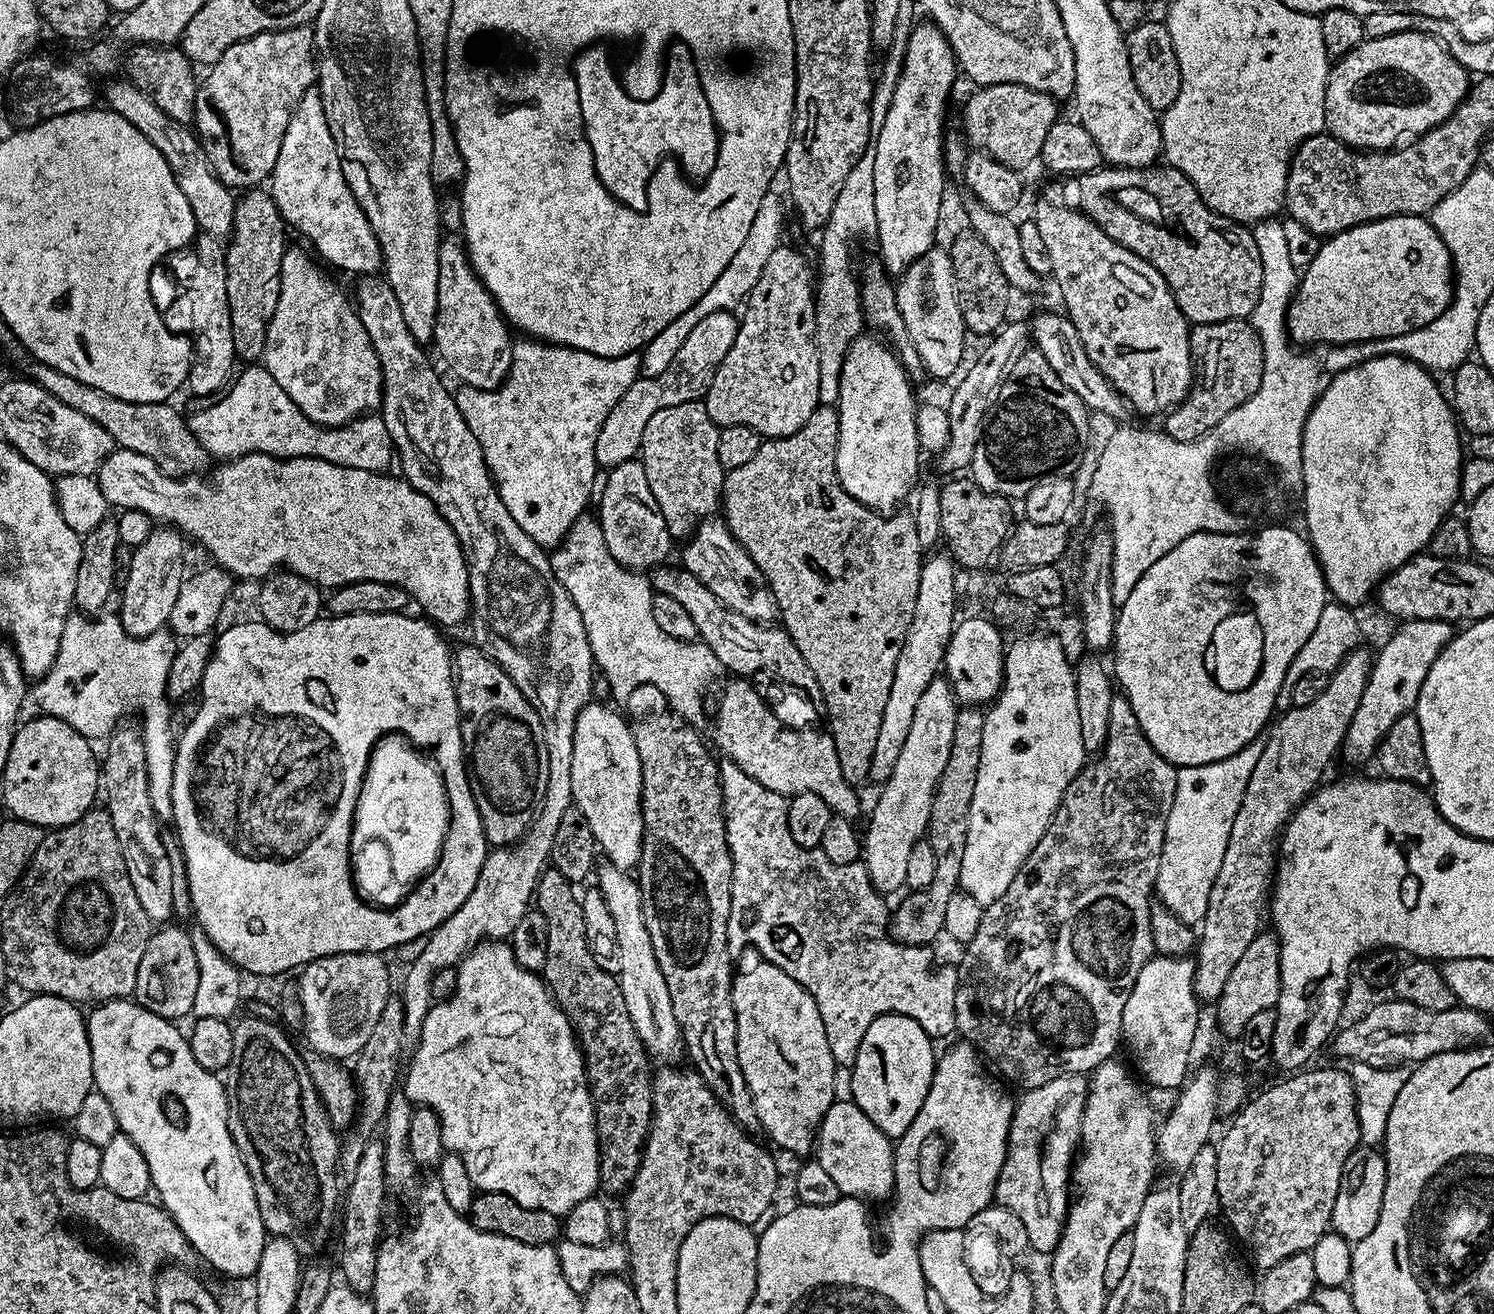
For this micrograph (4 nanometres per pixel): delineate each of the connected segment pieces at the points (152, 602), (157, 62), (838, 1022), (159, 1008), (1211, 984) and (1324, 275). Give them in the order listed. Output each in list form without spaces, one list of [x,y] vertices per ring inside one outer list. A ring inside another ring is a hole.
[[[156,526],[142,546],[132,549],[130,582],[122,589],[124,601],[118,609],[120,625],[132,636],[149,636],[167,625],[178,590],[186,578],[184,543],[185,537],[175,527]]]
[[[134,44],[127,49],[127,79],[138,86],[152,101],[158,110],[170,114],[180,124],[191,125],[196,114],[196,89],[198,76],[195,76],[194,65],[185,52],[176,46],[158,44]]]
[[[727,758],[719,761],[720,785],[724,795],[724,825],[726,826],[726,838],[728,849],[732,855],[732,905],[730,906],[730,918],[728,919],[728,943],[733,949],[743,950],[749,946],[756,949],[767,963],[778,966],[790,978],[794,978],[814,998],[818,1006],[818,1014],[822,1018],[822,1026],[826,1030],[826,1042],[830,1042],[832,1057],[837,1065],[851,1068],[858,1054],[858,1046],[862,1046],[862,1038],[866,1030],[870,1030],[870,1022],[874,1018],[884,1015],[885,1012],[896,1012],[899,1016],[914,1018],[927,1036],[939,1038],[939,1036],[953,1035],[956,1032],[956,1015],[954,1014],[954,994],[958,986],[956,968],[953,965],[936,964],[936,956],[931,947],[910,946],[899,944],[890,935],[890,904],[885,897],[872,884],[868,868],[864,863],[847,864],[838,866],[826,858],[823,850],[818,848],[803,848],[790,838],[790,826],[786,826],[786,814],[788,813],[788,800],[782,794],[774,790],[766,790],[762,782],[754,782],[746,770],[742,770],[733,760]]]
[[[160,926],[153,931],[142,962],[138,962],[138,982],[134,999],[150,1014],[158,1014],[173,1022],[192,1016],[194,997],[198,991],[198,961],[194,958],[192,934],[187,927]]]
[[[1357,646],[1328,676],[1328,685],[1306,706],[1289,707],[1280,721],[1267,733],[1268,740],[1263,741],[1262,758],[1254,766],[1254,774],[1250,774],[1250,782],[1246,782],[1246,790],[1242,802],[1238,806],[1238,814],[1234,814],[1234,822],[1230,826],[1230,839],[1226,846],[1226,854],[1222,858],[1222,866],[1214,878],[1214,886],[1210,890],[1210,902],[1202,921],[1202,931],[1198,936],[1198,947],[1194,952],[1196,973],[1192,979],[1192,989],[1197,1000],[1205,1005],[1215,1005],[1219,1000],[1226,982],[1230,982],[1230,973],[1242,953],[1260,935],[1260,911],[1265,911],[1266,901],[1270,896],[1270,885],[1274,880],[1278,859],[1278,844],[1282,829],[1292,813],[1304,803],[1306,797],[1314,792],[1325,779],[1324,771],[1332,760],[1332,755],[1341,751],[1344,736],[1348,732],[1350,722],[1354,718],[1354,710],[1358,710],[1358,702],[1362,702],[1362,690],[1366,690],[1368,676],[1372,673],[1373,653],[1367,652],[1364,646]]]
[[[1388,216],[1384,220],[1371,220],[1368,224],[1359,224],[1358,226],[1354,226],[1350,230],[1346,230],[1345,232],[1340,232],[1337,236],[1325,239],[1323,241],[1324,244],[1320,249],[1316,252],[1316,257],[1313,258],[1312,261],[1308,264],[1308,269],[1303,269],[1300,283],[1296,289],[1296,296],[1292,299],[1292,305],[1288,308],[1288,334],[1292,337],[1293,341],[1297,345],[1300,346],[1312,346],[1308,344],[1360,344],[1363,345],[1365,342],[1370,340],[1389,340],[1392,336],[1401,336],[1402,334],[1406,334],[1407,332],[1413,332],[1414,330],[1418,330],[1422,326],[1426,326],[1430,322],[1434,322],[1434,318],[1438,318],[1445,312],[1445,310],[1450,307],[1452,304],[1452,293],[1454,291],[1454,265],[1452,263],[1452,255],[1448,252],[1448,246],[1444,241],[1443,237],[1440,236],[1436,227],[1432,225],[1431,219],[1425,218],[1424,216]]]

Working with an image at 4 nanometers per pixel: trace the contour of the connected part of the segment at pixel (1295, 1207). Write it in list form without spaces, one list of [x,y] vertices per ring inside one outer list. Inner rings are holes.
[[[1311,1068],[1270,1085],[1253,1100],[1251,1097],[1231,1117],[1232,1125],[1216,1148],[1219,1211],[1224,1211],[1231,1235],[1252,1251],[1260,1270],[1282,1262],[1282,1258],[1290,1258],[1290,1254],[1311,1250],[1329,1231],[1343,1167],[1361,1143],[1356,1088],[1351,1075],[1340,1068]]]

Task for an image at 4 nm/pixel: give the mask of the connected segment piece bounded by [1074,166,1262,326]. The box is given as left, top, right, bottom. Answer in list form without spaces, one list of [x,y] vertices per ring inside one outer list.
[[[1101,166],[1094,172],[1086,172],[1082,176],[1075,177],[1076,201],[1075,207],[1084,215],[1088,216],[1099,226],[1106,235],[1114,238],[1126,250],[1138,254],[1150,266],[1154,266],[1166,278],[1171,286],[1174,298],[1182,310],[1184,317],[1188,319],[1189,325],[1217,324],[1223,320],[1243,320],[1251,317],[1254,306],[1258,302],[1258,294],[1262,294],[1262,258],[1258,250],[1258,242],[1254,242],[1251,227],[1245,226],[1237,221],[1231,220],[1228,216],[1220,216],[1215,210],[1209,208],[1208,203],[1200,197],[1200,192],[1188,181],[1188,175],[1180,172],[1171,166],[1149,166],[1147,168],[1125,168],[1123,166]]]

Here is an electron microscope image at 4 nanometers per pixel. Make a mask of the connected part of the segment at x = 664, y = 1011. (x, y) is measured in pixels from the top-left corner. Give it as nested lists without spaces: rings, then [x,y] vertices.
[[[605,863],[599,869],[598,887],[606,906],[614,918],[614,931],[618,933],[618,979],[622,998],[626,998],[626,1010],[630,1013],[630,1022],[638,1030],[638,1038],[644,1043],[649,1057],[668,1062],[671,1056],[681,1055],[682,1041],[680,1027],[674,1018],[674,1002],[670,1002],[670,990],[666,990],[666,978],[658,970],[658,958],[654,958],[654,942],[650,942],[650,930],[646,930],[644,907],[640,897],[640,886],[632,880],[627,871]]]

